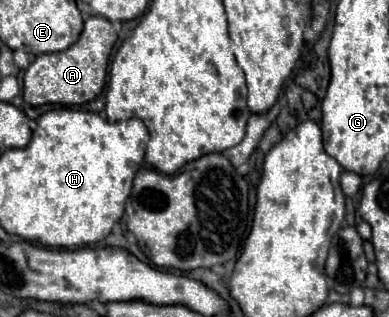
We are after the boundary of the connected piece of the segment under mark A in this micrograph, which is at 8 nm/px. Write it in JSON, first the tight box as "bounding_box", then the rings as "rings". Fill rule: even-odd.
{"bounding_box":[24,17,118,105],"rings":[[[88,17],[78,41],[60,53],[38,55],[24,73],[24,101],[30,105],[82,105],[96,99],[106,83],[108,61],[118,35],[114,25],[104,17]]]}

